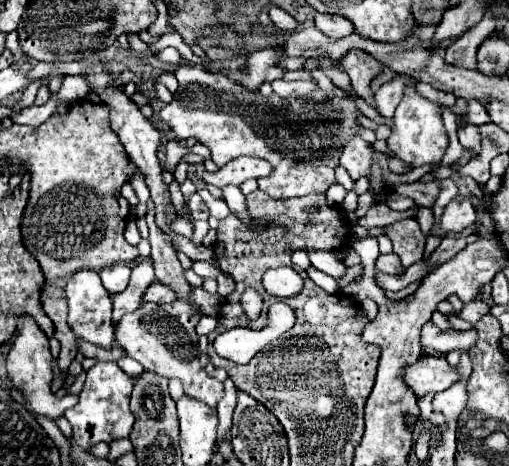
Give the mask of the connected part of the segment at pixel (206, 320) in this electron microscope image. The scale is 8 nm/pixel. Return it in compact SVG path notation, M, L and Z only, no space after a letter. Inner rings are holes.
M203 315L196 326L196 332L199 336L207 336L209 333L216 329L217 325L217 318Z

